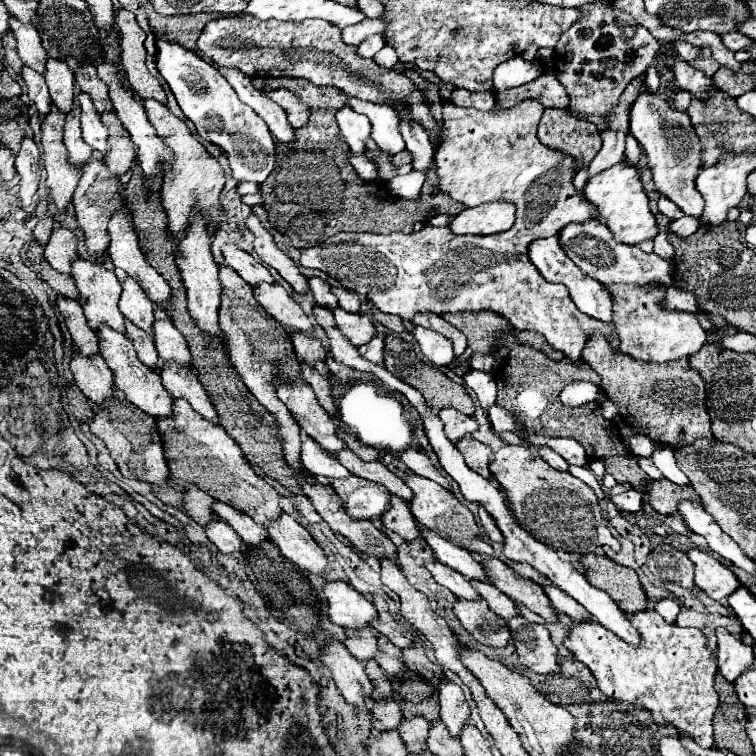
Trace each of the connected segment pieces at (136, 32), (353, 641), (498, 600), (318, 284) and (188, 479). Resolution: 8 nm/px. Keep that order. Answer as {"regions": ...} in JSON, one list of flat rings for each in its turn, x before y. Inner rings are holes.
{"regions":[[[119,9,115,13,115,21,121,35,121,65,125,69,129,85,141,99,155,99,159,103,165,103,167,97,159,79,155,79,145,67,145,47,143,47,145,33,137,25,135,15,127,9]],[[359,627,355,631,345,629,345,647,361,661,369,661,377,655,377,637,371,627]],[[471,579,471,585,473,585,475,591,487,601,487,605,491,607,491,611,497,613,497,615,501,615,505,621,511,619,513,615,517,615,517,607,515,607,515,603,513,603,505,593,501,593,497,587,493,587,491,583]],[[311,277,311,279,309,279,309,291,313,293,317,305,321,305,321,307,329,307,331,311,339,307,339,305,337,305,337,299,335,299,335,295,331,293,331,287,329,287,329,283,327,283,325,279]],[[173,399,173,413,157,419,157,431,163,441,169,473,177,481,197,485,213,499,247,513,259,525,281,515,277,491,253,471,239,445,225,433,221,425,215,425,193,411,185,399]]]}

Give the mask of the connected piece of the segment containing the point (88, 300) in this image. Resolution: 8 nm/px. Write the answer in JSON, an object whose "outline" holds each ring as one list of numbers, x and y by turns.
{"outline":[[77,257,71,265,71,275,77,283,77,289,79,289,79,303,83,305,83,311,85,311,85,317,89,321,89,327,91,329,97,329,99,325,109,325,113,327,115,331,123,331,125,333,125,325,123,325,123,315,117,307,119,303,119,295,121,295,121,283,115,275,113,269,109,269,107,265,103,265,101,261,97,259,81,259]]}

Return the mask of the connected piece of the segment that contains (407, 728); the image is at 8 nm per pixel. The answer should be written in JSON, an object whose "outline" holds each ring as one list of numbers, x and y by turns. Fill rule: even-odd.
{"outline":[[413,717,413,719,403,719,397,727,405,747,409,753,417,755,423,749,427,749,427,733,429,733,429,721,423,717]]}

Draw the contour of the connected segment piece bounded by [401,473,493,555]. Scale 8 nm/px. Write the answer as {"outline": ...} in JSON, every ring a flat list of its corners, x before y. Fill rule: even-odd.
{"outline":[[409,473,409,475,403,475,401,477,407,487,411,487,413,491,413,499,409,501,409,509,413,513,413,517,425,525,427,529,435,531,437,535,441,535,443,539,451,541,451,543,457,543,459,547,471,551,471,553,481,553,481,555,493,555,493,547,483,541,479,537,479,525,475,523,475,517,473,513,467,509,467,505,463,505,451,491,443,489,441,485,435,485,433,481,425,479,425,477,419,477,415,473]]}

